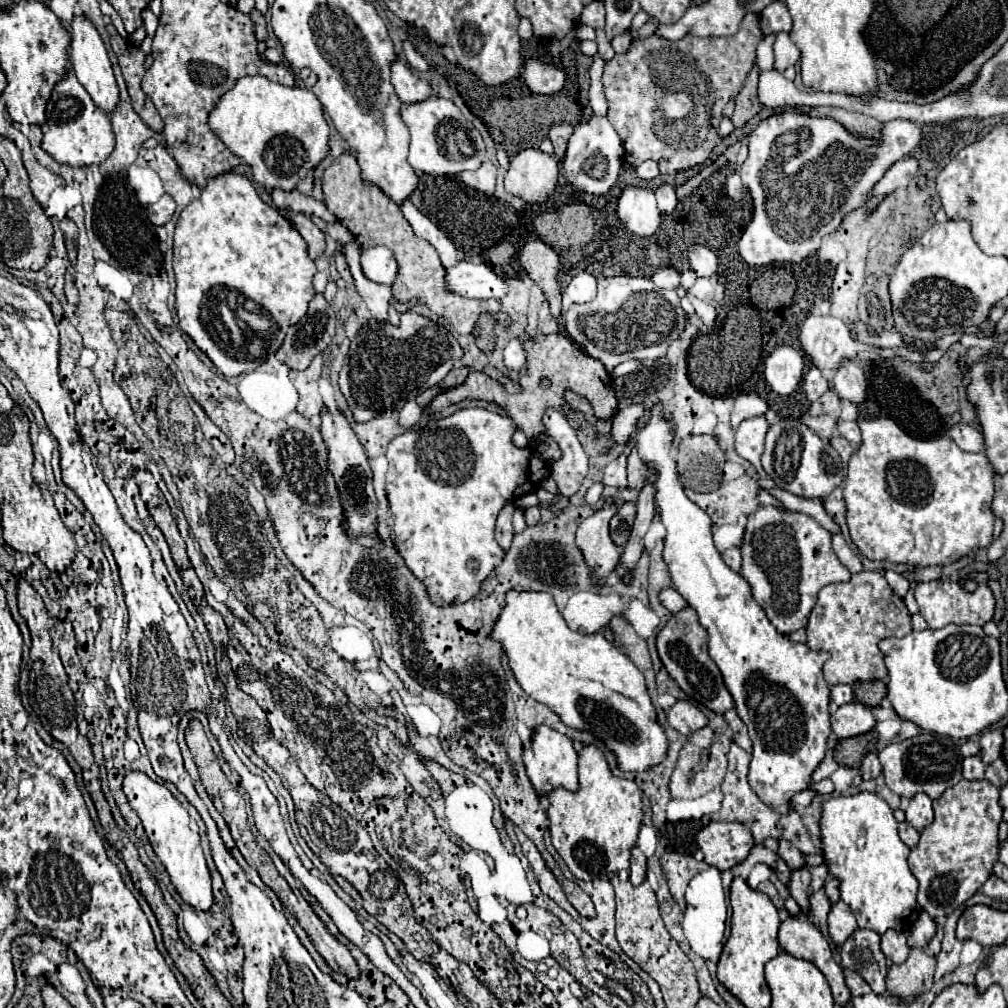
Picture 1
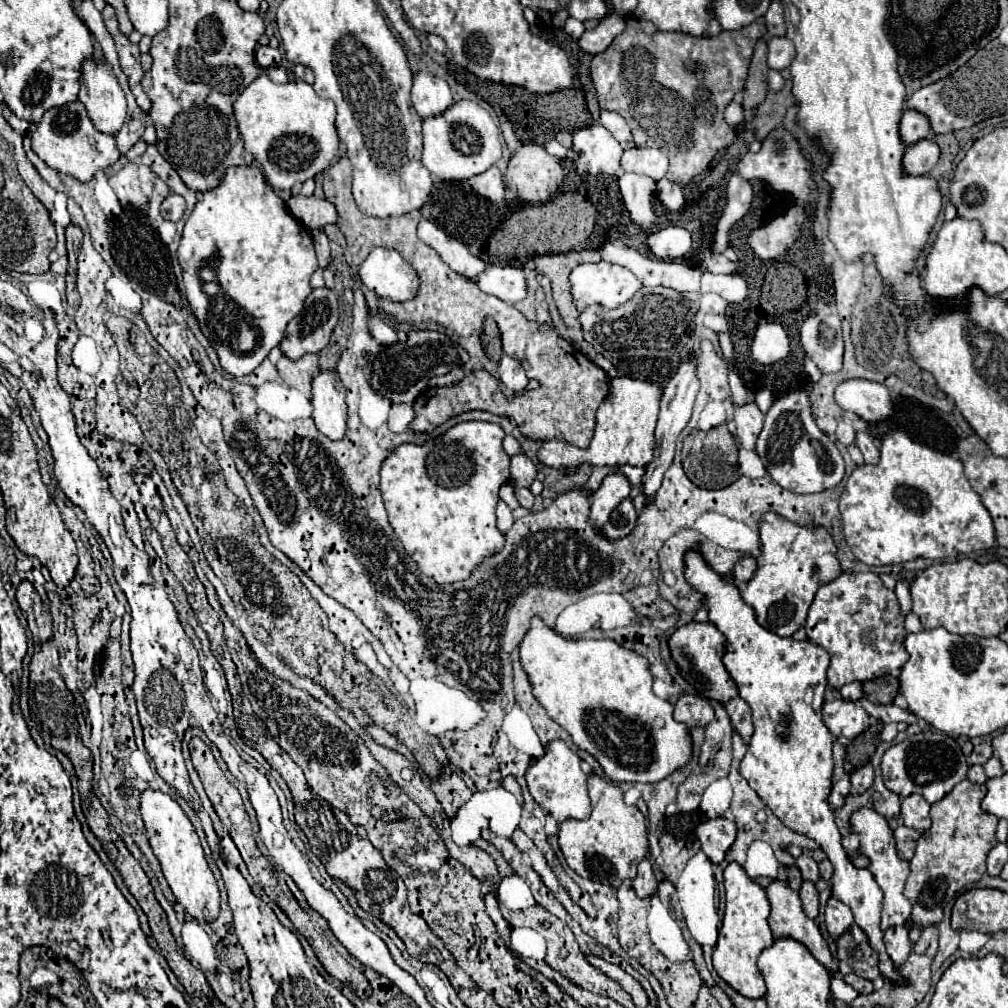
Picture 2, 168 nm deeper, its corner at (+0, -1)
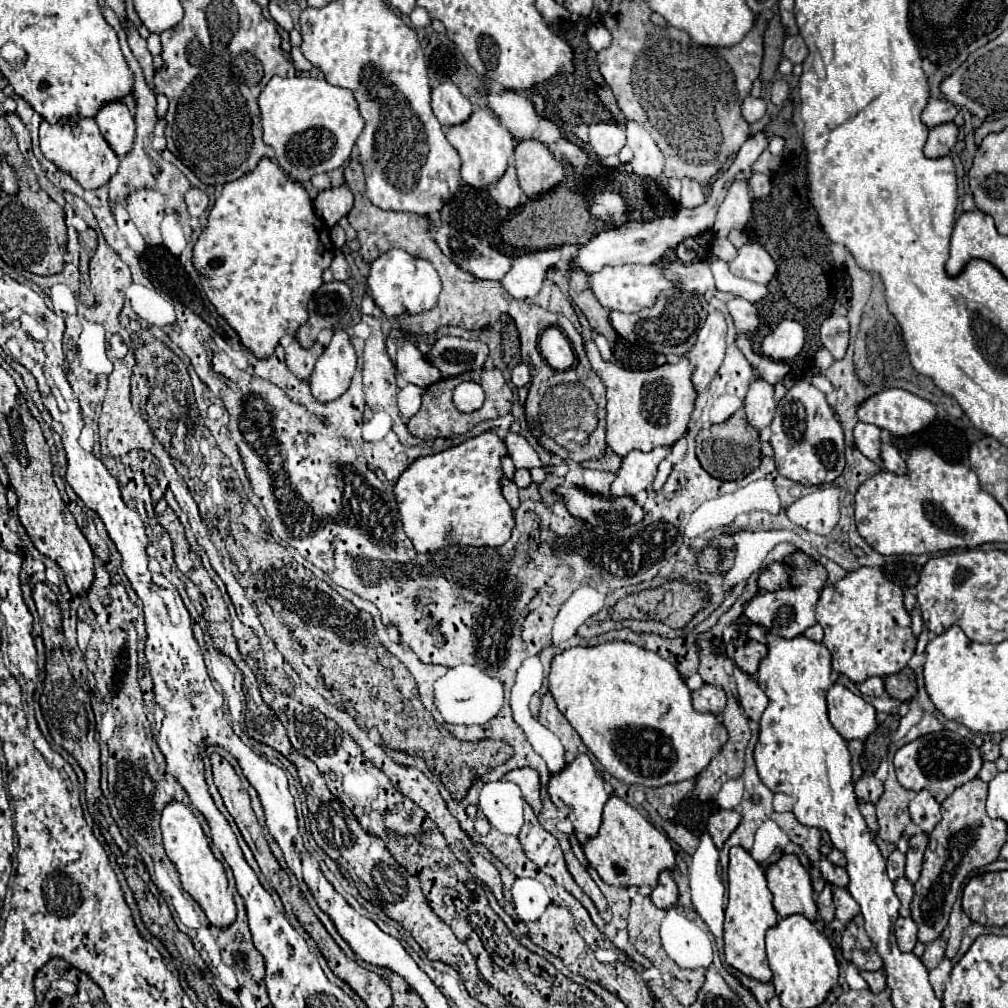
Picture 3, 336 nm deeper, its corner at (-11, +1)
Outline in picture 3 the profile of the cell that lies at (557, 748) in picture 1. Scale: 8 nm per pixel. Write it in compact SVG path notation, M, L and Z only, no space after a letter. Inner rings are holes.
M578 755L560 773L552 775L550 785L548 785L548 793L550 793L552 803L568 815L568 819L572 821L572 825L578 833L582 833L586 837L596 837L600 823L602 823L602 809L604 809L606 801L610 799L610 793L606 791L604 781L600 781L588 755Z

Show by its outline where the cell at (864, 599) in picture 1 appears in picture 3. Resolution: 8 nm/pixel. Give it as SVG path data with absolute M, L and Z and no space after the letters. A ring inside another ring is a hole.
M862 567L838 583L824 587L816 605L816 621L824 627L822 643L832 653L832 669L854 683L862 683L874 675L888 677L904 669L916 649L902 589L874 567Z

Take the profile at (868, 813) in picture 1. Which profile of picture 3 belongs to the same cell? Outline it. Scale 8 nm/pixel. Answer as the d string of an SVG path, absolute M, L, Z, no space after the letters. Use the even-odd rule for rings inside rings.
M900 877L896 883L894 883L894 891L902 903L900 907L900 915L902 917L908 917L910 915L910 901L912 901L912 895L914 895L914 887L908 883L906 877Z

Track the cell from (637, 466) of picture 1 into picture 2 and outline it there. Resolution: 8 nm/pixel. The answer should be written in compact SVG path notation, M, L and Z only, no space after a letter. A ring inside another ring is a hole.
M629 377L611 379L611 393L597 411L597 427L589 449L579 449L573 445L563 445L563 441L545 441L537 451L537 459L545 467L567 467L579 463L591 465L633 465L645 467L653 459L655 449L655 423L659 413L661 389L655 383L637 381Z

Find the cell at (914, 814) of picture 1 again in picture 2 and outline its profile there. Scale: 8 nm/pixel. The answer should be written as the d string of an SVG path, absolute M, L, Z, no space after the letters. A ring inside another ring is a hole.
M909 795L903 799L901 805L901 819L907 827L917 829L917 831L927 831L931 827L931 817L929 817L929 803L921 795Z

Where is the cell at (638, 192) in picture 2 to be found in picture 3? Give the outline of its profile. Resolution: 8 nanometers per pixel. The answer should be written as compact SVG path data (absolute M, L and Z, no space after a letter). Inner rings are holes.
M626 121L624 129L626 129L626 143L634 151L634 159L632 159L634 173L642 177L652 177L652 179L662 175L664 155L654 143L654 139L650 137L650 133L634 121Z

